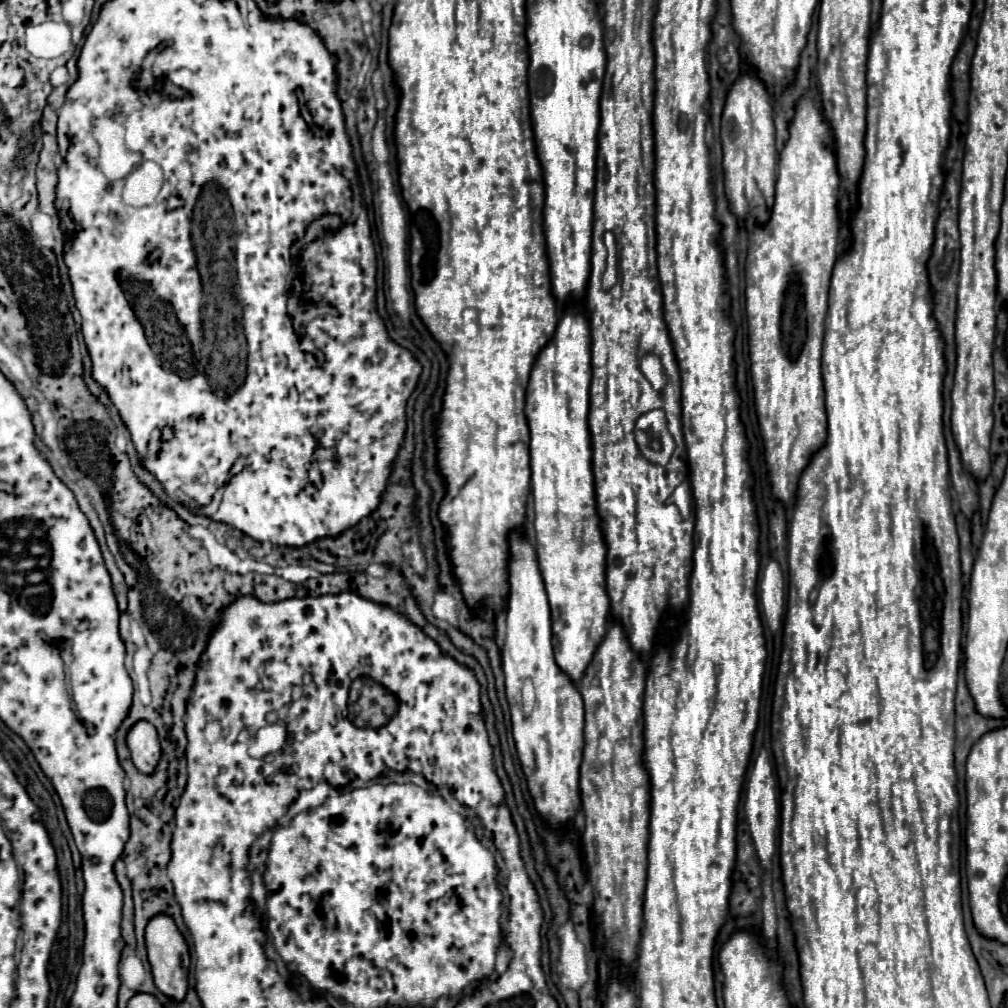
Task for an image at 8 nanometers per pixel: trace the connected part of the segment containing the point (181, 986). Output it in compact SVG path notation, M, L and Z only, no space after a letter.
M158 914L158 916L150 918L150 922L146 926L146 948L148 948L148 960L152 966L156 986L166 996L170 996L174 1000L182 1000L186 996L186 988L188 988L190 956L188 956L188 946L170 916Z

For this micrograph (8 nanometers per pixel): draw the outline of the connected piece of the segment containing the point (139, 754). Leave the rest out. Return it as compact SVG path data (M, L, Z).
M138 720L128 730L126 744L132 754L134 766L140 772L150 774L160 760L160 744L158 744L158 734L154 732L154 726L148 720Z

